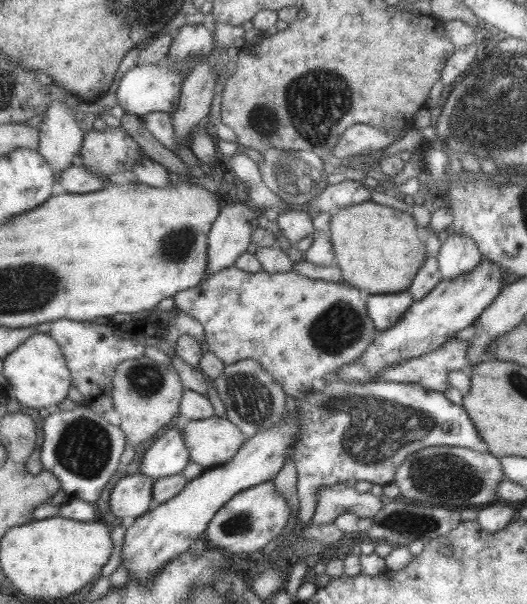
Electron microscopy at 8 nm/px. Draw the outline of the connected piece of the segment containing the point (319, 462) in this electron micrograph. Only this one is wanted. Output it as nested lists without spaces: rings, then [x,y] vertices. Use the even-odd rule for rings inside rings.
[[[334,376],[328,378],[325,381],[324,388],[318,391],[308,391],[300,403],[300,407],[297,408],[297,420],[300,423],[298,427],[298,433],[296,433],[296,445],[293,447],[292,457],[297,473],[296,491],[299,500],[299,510],[297,512],[297,518],[302,523],[310,523],[310,518],[314,514],[316,509],[316,490],[320,486],[331,486],[332,484],[344,483],[349,479],[354,481],[369,481],[372,484],[378,484],[384,486],[385,484],[391,483],[396,471],[396,468],[402,463],[402,460],[407,457],[408,454],[412,454],[416,451],[422,450],[426,447],[432,446],[446,446],[446,447],[462,447],[462,448],[474,448],[482,441],[476,428],[470,422],[470,418],[466,411],[462,408],[462,405],[453,405],[448,402],[448,399],[443,395],[442,392],[424,390],[424,387],[420,387],[417,383],[402,383],[392,382],[384,380],[372,380],[368,382],[342,382],[336,381]]]

